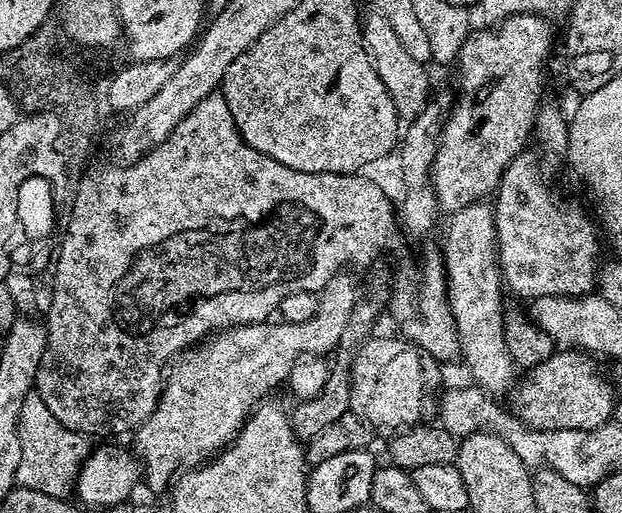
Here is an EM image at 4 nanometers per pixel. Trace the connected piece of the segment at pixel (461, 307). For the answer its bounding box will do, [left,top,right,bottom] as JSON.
[441,200,517,396]

